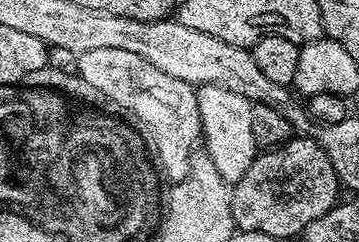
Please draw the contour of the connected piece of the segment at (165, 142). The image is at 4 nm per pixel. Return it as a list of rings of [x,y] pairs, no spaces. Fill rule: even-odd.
[[[115,48],[81,53],[78,56],[77,75],[88,82],[88,86],[96,86],[96,90],[100,90],[100,94],[104,94],[106,101],[115,108],[129,114],[135,121],[138,119],[137,123],[148,136],[150,131],[149,139],[152,141],[157,167],[164,176],[166,171],[167,181],[177,182],[185,178],[190,169],[191,155],[196,148],[194,143],[199,143],[202,134],[195,85],[180,82],[180,78],[172,78],[172,74],[164,74],[164,70],[156,70],[156,66],[140,58],[140,54]]]

